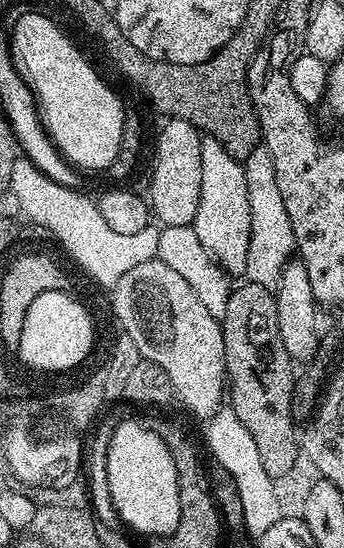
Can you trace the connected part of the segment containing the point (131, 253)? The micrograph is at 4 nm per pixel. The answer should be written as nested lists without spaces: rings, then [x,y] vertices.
[[[61,185],[56,191],[56,197],[52,197],[52,227],[62,237],[62,241],[78,261],[82,263],[94,276],[104,282],[116,283],[124,271],[130,271],[139,263],[153,261],[158,255],[158,229],[147,227],[136,231],[132,235],[120,235],[120,231],[112,231],[104,223],[103,216],[98,211],[98,206],[93,200],[89,201],[82,193],[77,193],[77,188],[69,185]]]

